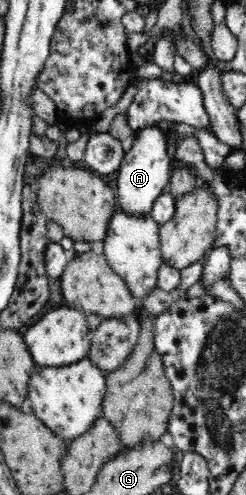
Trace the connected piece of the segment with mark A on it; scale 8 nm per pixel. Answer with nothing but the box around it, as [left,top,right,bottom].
[117,124,175,214]

